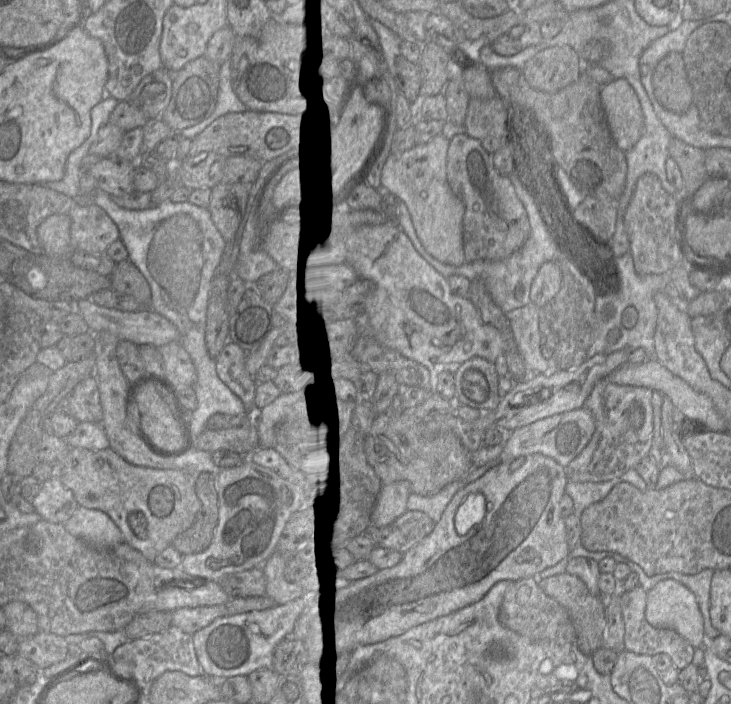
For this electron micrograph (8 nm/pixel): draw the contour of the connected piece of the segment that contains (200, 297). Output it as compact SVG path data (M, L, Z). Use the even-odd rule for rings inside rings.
M100 190L93 194L93 203L101 207L117 226L120 239L127 249L129 261L138 268L150 286L150 308L177 328L180 335L179 343L189 354L195 367L196 382L193 388L198 406L194 411L187 410L188 433L192 433L195 437L199 436L206 429L208 419L214 414L245 416L242 401L218 377L216 360L209 355L205 342L210 285L218 272L218 266L227 244L215 227L208 208L196 206L189 201L172 202L169 199L143 210L129 210L118 206L110 195Z

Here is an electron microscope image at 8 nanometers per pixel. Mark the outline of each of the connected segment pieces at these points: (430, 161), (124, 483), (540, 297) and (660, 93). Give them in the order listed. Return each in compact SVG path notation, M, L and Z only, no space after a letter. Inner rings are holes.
M442 134L402 153L390 153L381 174L381 185L406 205L416 234L424 248L444 264L465 263L463 245L464 203L453 193L447 179L450 140Z
M70 448L61 466L57 469L57 474L63 485L71 490L79 506L107 514L120 529L123 541L138 550L149 561L154 561L158 554L172 546L173 540L192 525L201 508L201 502L196 494L196 473L135 466L110 448L100 451ZM135 511L142 512L146 517L147 535L145 539L138 538L129 525L128 517Z
M555 261L544 263L530 289L530 301L536 306L543 307L553 300L561 287L561 270Z
M671 52L659 63L653 74L657 101L676 114L685 113L693 103L693 88L689 81L683 54Z

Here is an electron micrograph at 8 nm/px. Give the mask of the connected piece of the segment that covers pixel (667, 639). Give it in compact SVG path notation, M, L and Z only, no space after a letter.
M637 587L631 591L621 592L621 607L625 623L624 648L629 652L640 655L654 656L656 654L666 654L670 657L674 666L683 670L690 664L694 656L695 648L691 646L683 637L670 629L661 629L651 626L645 617L647 591L642 587Z

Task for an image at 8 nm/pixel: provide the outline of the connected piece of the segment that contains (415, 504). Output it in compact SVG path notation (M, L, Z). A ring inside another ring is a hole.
M457 479L444 486L439 492L430 496L411 493L407 500L407 510L425 512L435 522L438 522L454 494L463 486L463 481Z

